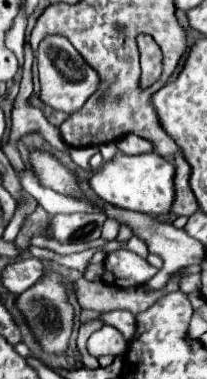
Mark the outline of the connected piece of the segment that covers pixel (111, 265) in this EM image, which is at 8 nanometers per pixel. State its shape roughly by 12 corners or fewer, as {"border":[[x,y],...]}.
{"border":[[130,250],[104,260],[104,282],[142,286],[156,268]]}

